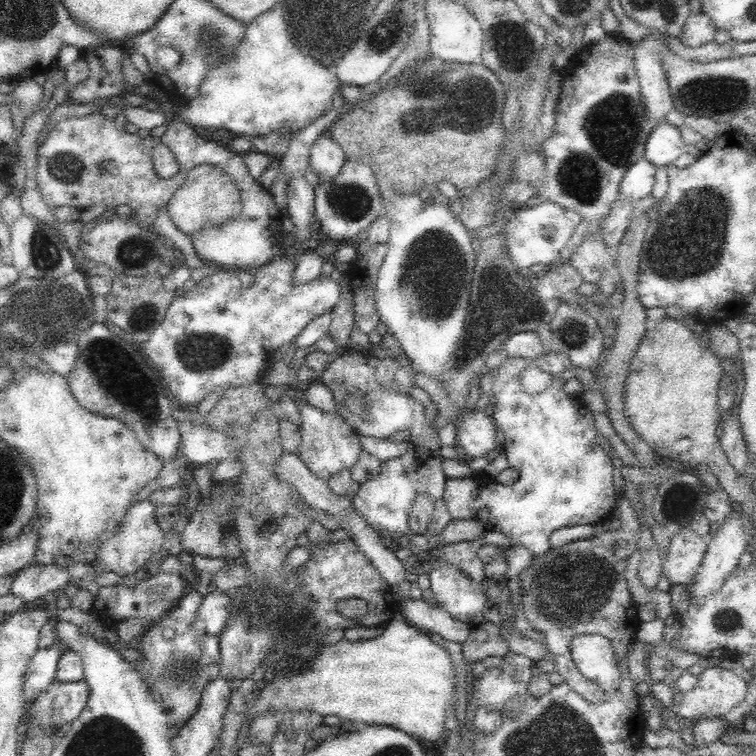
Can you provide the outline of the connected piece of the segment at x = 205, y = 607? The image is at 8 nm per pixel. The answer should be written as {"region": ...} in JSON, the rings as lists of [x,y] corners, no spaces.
{"region":[[[218,590],[209,592],[194,615],[192,630],[198,634],[219,637],[230,615],[231,604],[227,595]]]}

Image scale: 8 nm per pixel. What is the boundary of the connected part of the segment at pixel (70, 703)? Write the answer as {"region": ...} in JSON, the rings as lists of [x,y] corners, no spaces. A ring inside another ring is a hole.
{"region":[[[54,679],[26,710],[27,738],[34,738],[38,732],[48,734],[76,720],[88,702],[89,694],[84,679],[72,682]]]}

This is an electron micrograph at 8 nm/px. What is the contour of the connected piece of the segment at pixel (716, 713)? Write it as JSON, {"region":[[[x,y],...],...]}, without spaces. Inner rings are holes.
{"region":[[[708,667],[700,674],[700,682],[684,692],[684,698],[674,708],[676,717],[694,720],[701,716],[724,718],[730,710],[739,708],[745,698],[748,683],[722,667]]]}

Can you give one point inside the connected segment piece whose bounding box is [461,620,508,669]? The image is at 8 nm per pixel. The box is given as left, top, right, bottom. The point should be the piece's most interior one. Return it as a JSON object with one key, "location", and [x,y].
{"location":[484,640]}

